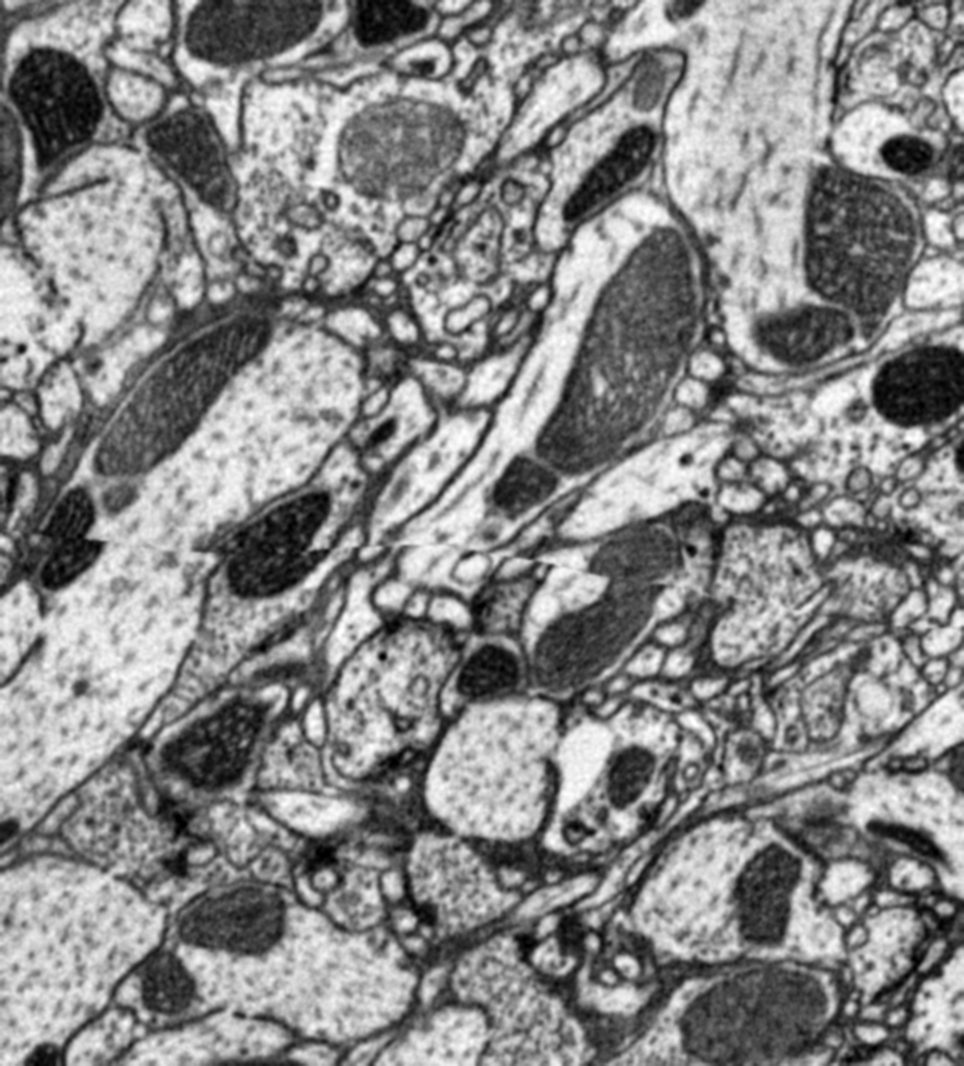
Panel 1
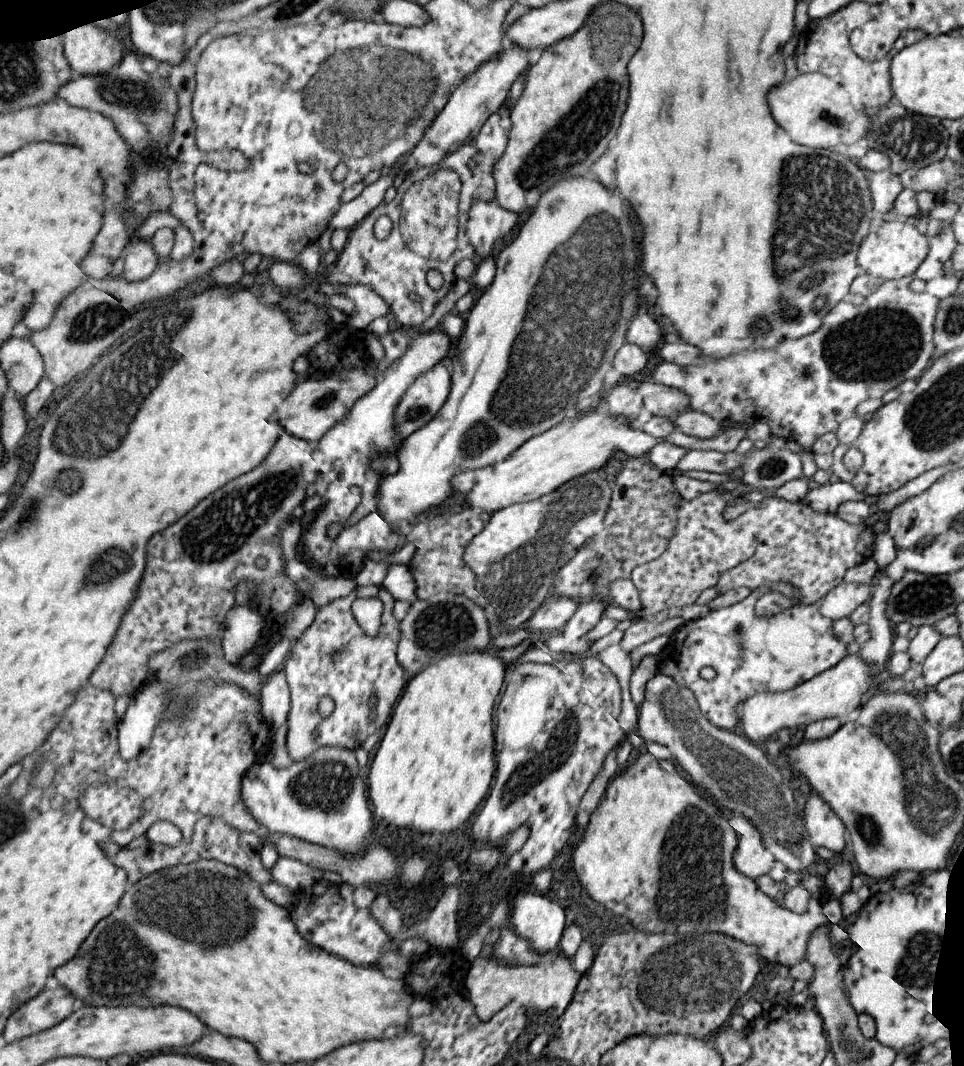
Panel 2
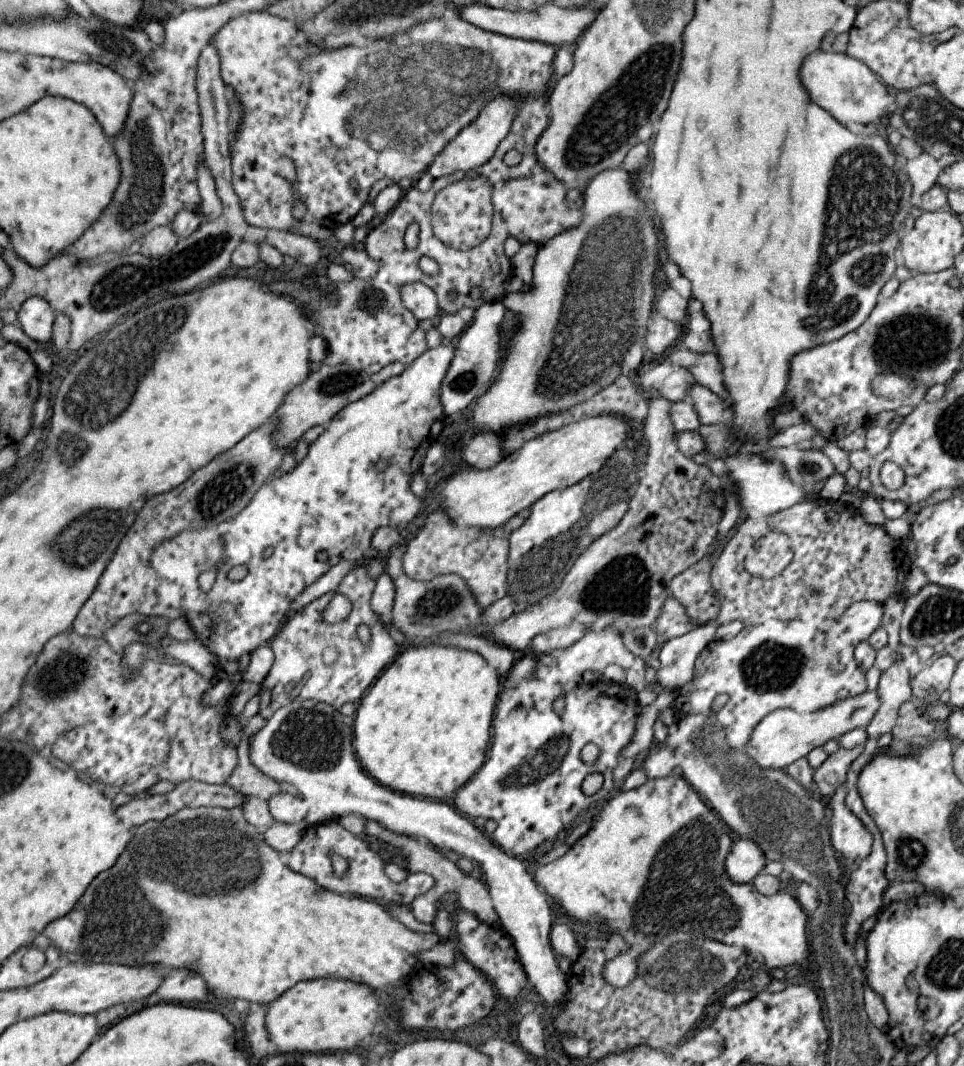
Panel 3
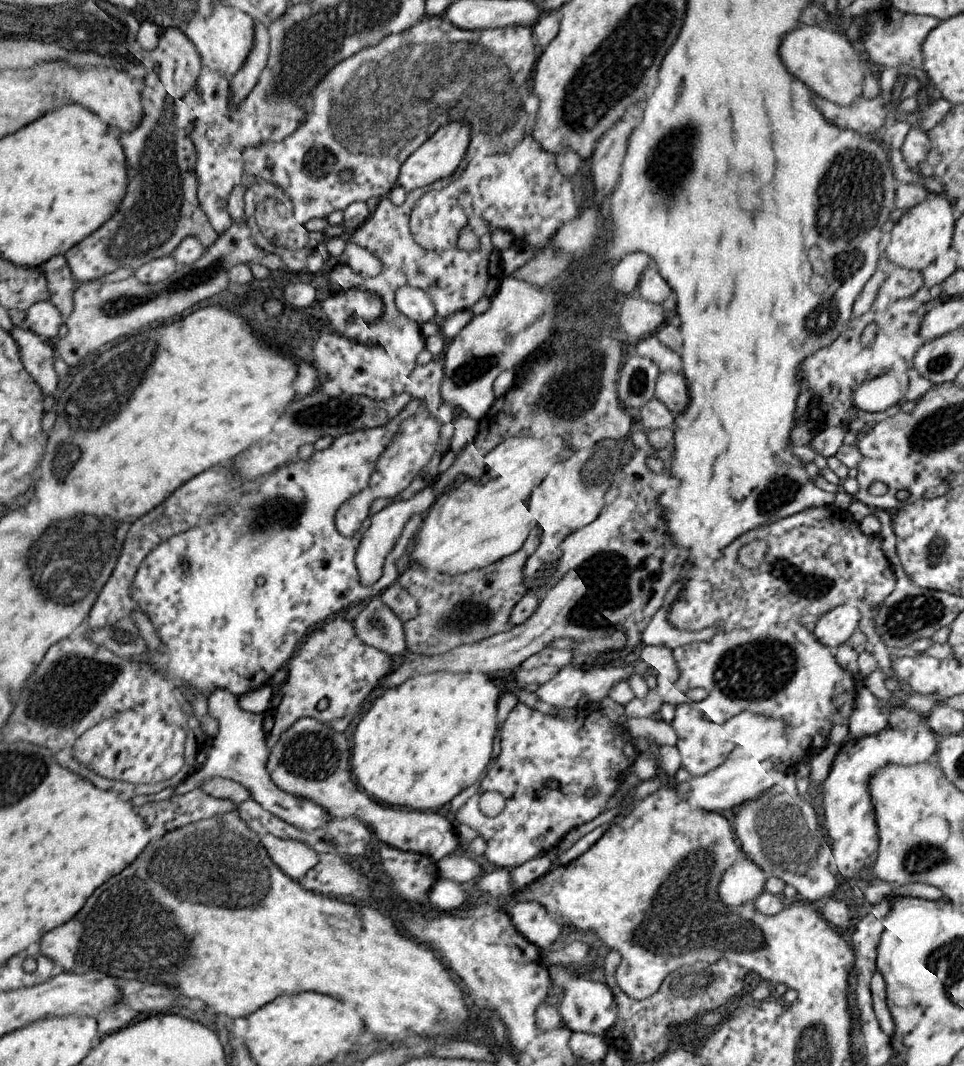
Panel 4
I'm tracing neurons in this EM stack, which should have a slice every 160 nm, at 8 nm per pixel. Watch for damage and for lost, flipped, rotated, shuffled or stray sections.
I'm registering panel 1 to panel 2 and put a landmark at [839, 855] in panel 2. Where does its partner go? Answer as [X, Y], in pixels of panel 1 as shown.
[925, 899]

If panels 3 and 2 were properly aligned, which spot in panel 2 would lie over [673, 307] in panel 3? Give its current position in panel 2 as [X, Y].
[632, 325]

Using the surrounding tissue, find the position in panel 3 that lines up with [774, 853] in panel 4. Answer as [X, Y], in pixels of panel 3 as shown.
[761, 842]

